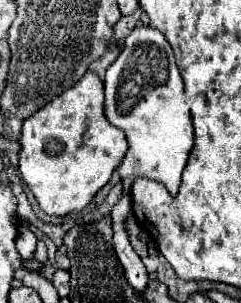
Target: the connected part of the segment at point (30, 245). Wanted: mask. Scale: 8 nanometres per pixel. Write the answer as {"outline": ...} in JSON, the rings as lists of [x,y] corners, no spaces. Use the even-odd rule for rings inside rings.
{"outline":[[[20,226],[18,228],[18,236],[16,236],[16,248],[22,256],[22,260],[30,260],[34,256],[34,250],[36,250],[36,236],[32,230]]]}

